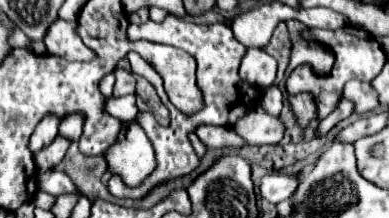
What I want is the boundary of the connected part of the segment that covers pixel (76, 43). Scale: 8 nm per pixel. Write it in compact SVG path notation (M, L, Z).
M56 20L44 38L44 44L50 54L66 60L92 60L96 54L80 40L78 22Z

